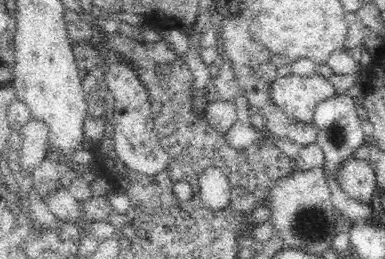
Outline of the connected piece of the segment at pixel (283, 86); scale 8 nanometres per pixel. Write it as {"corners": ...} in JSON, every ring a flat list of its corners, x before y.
{"corners":[[318,74,277,76,270,88,270,97,281,111,300,122,311,122,317,104,335,94,333,84]]}

